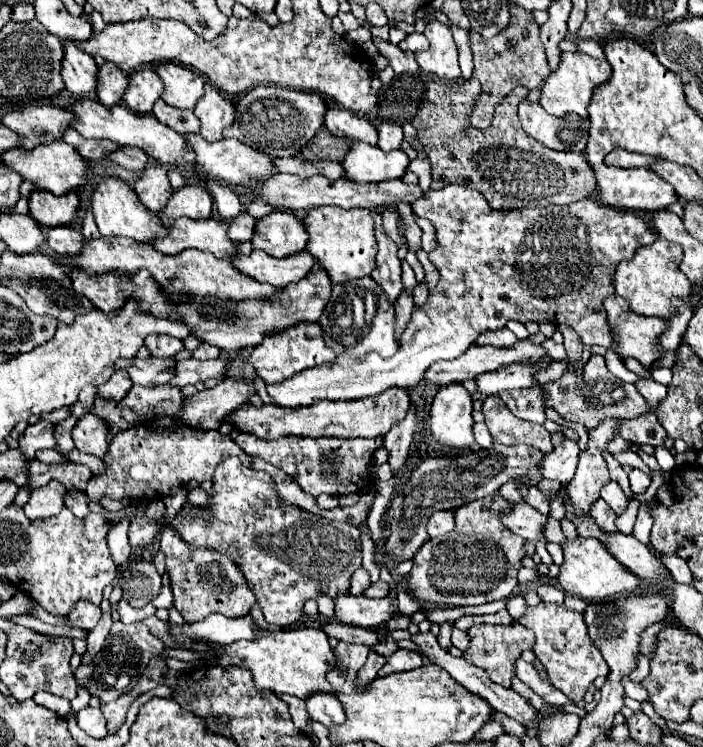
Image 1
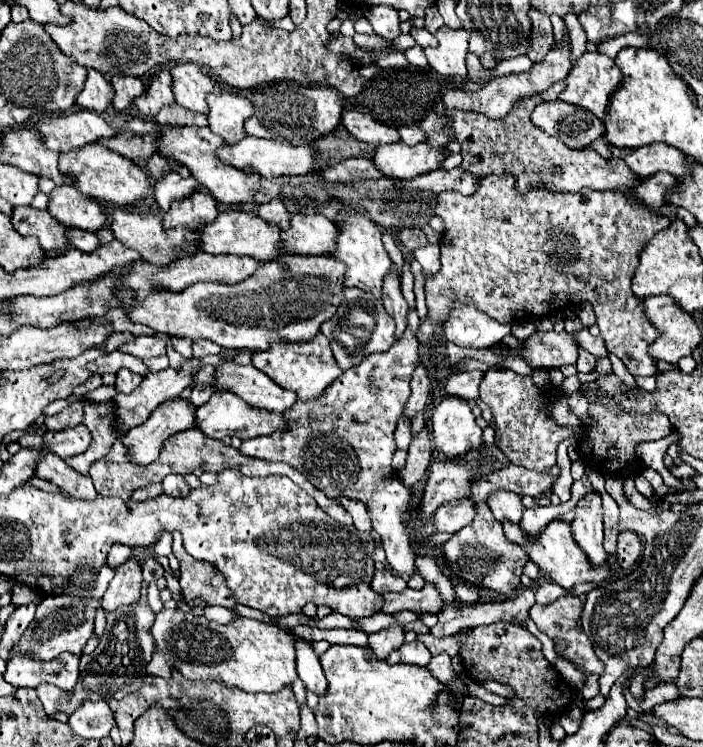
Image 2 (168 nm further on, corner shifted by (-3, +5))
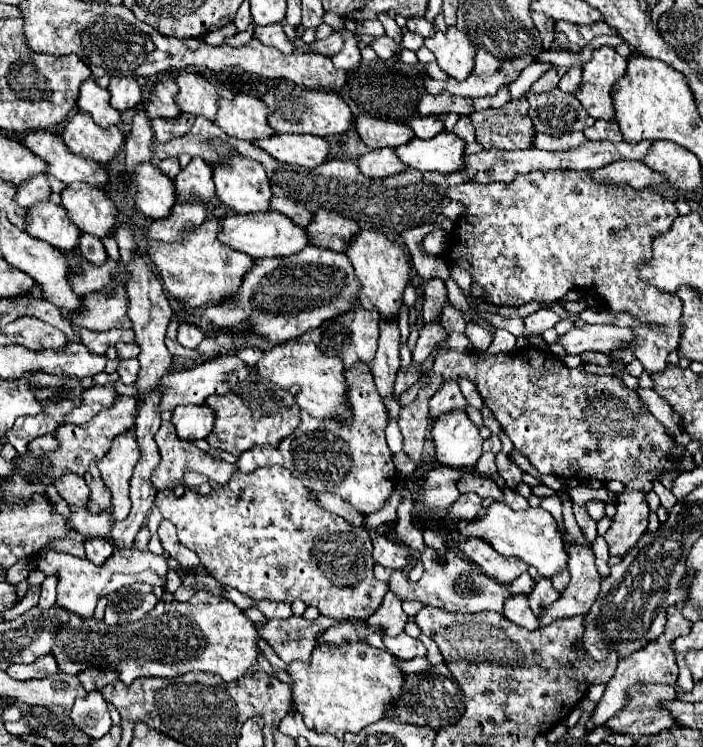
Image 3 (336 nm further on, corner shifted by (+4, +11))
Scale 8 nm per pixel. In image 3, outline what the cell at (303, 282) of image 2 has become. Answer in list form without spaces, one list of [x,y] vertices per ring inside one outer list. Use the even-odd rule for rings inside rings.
[[[308,244],[304,252],[292,256],[256,260],[252,270],[244,274],[240,292],[236,296],[222,300],[218,306],[184,306],[178,322],[192,324],[202,330],[236,328],[236,324],[248,322],[252,328],[256,328],[258,338],[282,344],[300,338],[304,332],[320,326],[324,320],[332,320],[352,308],[352,304],[358,300],[358,290],[360,284],[346,254]]]

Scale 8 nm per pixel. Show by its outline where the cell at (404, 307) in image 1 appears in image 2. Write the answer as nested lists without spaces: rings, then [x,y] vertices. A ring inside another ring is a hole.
[[[411,328],[405,330],[403,338],[395,342],[387,352],[381,354],[369,354],[359,366],[343,372],[315,402],[303,402],[297,400],[291,410],[287,410],[287,428],[275,430],[271,436],[257,436],[243,440],[241,452],[251,458],[269,460],[269,462],[285,462],[289,466],[295,466],[315,488],[325,492],[329,498],[347,496],[351,500],[359,500],[367,506],[367,512],[373,522],[373,530],[379,532],[383,540],[383,548],[387,552],[387,560],[401,576],[413,576],[417,572],[415,568],[415,548],[411,534],[407,532],[407,510],[411,496],[407,488],[403,486],[397,472],[391,468],[391,458],[397,450],[393,432],[397,418],[403,414],[403,408],[407,404],[407,398],[411,396],[411,374],[415,370],[415,362],[419,360],[419,342],[411,334]]]

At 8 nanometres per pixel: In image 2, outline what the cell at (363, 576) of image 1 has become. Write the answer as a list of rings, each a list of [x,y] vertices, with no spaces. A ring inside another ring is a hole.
[[[383,568],[375,572],[373,590],[377,590],[379,594],[385,594],[385,592],[399,592],[399,590],[405,590],[405,588],[407,588],[405,578],[393,576],[391,572],[387,572],[387,570],[383,570]]]

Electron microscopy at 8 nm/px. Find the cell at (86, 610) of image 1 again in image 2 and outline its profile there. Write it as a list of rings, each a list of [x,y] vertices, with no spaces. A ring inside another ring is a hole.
[[[45,596],[31,620],[31,626],[21,634],[21,638],[13,644],[9,658],[13,656],[29,656],[35,660],[49,662],[63,652],[71,652],[81,656],[83,646],[93,634],[93,618],[99,608],[99,600],[95,598],[73,598],[73,596]]]

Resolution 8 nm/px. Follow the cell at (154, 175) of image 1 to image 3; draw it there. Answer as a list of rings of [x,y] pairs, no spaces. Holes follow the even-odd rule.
[[[192,158],[182,172],[174,178],[176,186],[176,200],[178,202],[192,202],[202,200],[208,202],[214,196],[214,182],[212,182],[212,166],[206,164],[202,158]]]

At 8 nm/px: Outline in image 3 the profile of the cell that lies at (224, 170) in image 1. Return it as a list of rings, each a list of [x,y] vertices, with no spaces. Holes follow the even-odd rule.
[[[274,134],[266,140],[254,140],[252,144],[280,162],[306,168],[322,164],[328,156],[328,142],[312,134]]]

